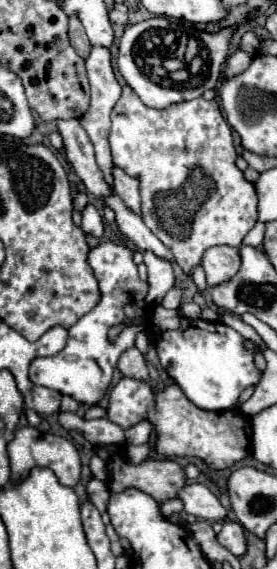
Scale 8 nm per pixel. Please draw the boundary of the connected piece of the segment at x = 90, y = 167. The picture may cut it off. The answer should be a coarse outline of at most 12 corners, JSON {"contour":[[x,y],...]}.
{"contour":[[75,118],[57,120],[67,160],[87,192],[111,190],[95,164],[93,144]]}

